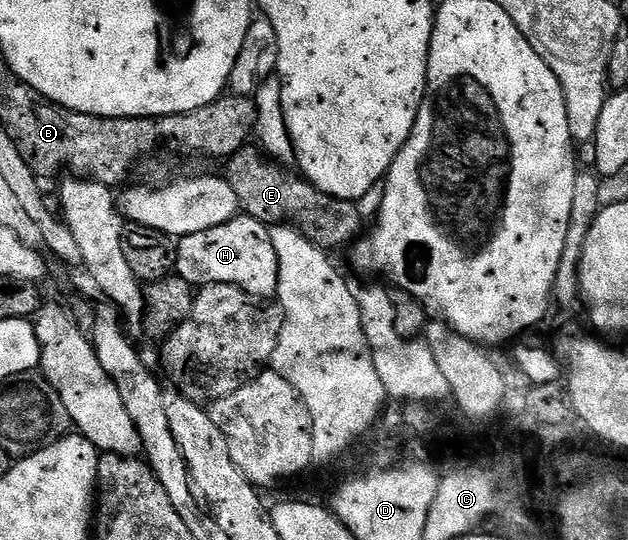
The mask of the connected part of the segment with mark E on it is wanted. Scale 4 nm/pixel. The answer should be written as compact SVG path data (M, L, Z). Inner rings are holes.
M247 144L240 148L240 152L233 154L225 163L224 177L228 184L232 184L232 192L236 192L241 213L248 218L255 218L258 222L265 222L273 228L283 224L296 227L304 237L312 240L322 250L335 252L341 246L349 247L363 233L364 219L360 216L357 202L345 202L336 196L328 196L320 192L310 182L303 180L297 173L289 174L289 169L275 164L262 153L257 145Z

